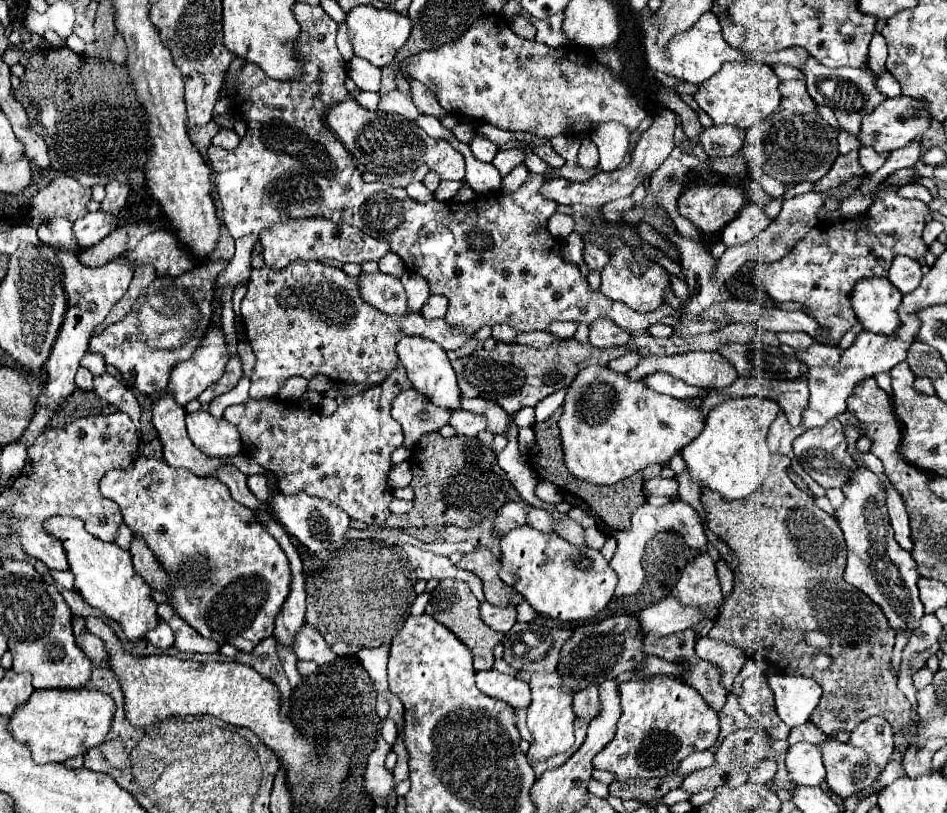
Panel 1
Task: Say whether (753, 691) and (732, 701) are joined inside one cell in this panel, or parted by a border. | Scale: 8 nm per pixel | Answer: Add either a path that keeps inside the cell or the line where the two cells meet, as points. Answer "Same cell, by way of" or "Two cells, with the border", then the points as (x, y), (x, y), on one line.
Two cells, with the border (740, 695), (738, 697), (740, 707), (747, 714), (754, 717), (754, 719), (762, 721), (764, 729), (768, 732), (767, 734)

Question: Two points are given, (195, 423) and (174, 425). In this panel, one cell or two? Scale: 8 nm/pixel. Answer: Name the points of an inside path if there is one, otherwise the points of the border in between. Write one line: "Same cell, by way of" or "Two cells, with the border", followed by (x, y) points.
Two cells, with the border (187, 414), (185, 426), (193, 446), (196, 446), (197, 450), (201, 451), (201, 454), (225, 458)

